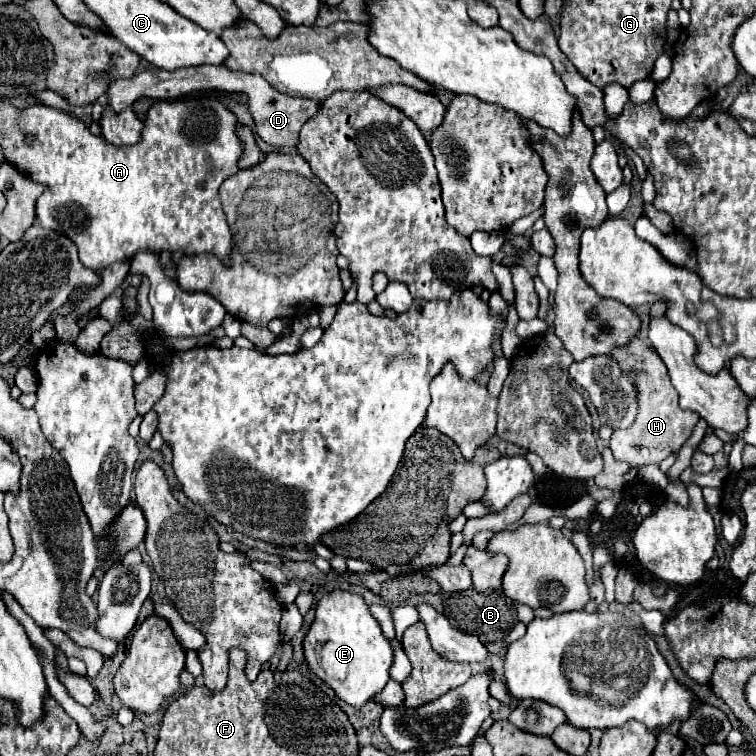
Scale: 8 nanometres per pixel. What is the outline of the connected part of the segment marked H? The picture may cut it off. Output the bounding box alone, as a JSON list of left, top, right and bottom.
[611,336,699,468]

